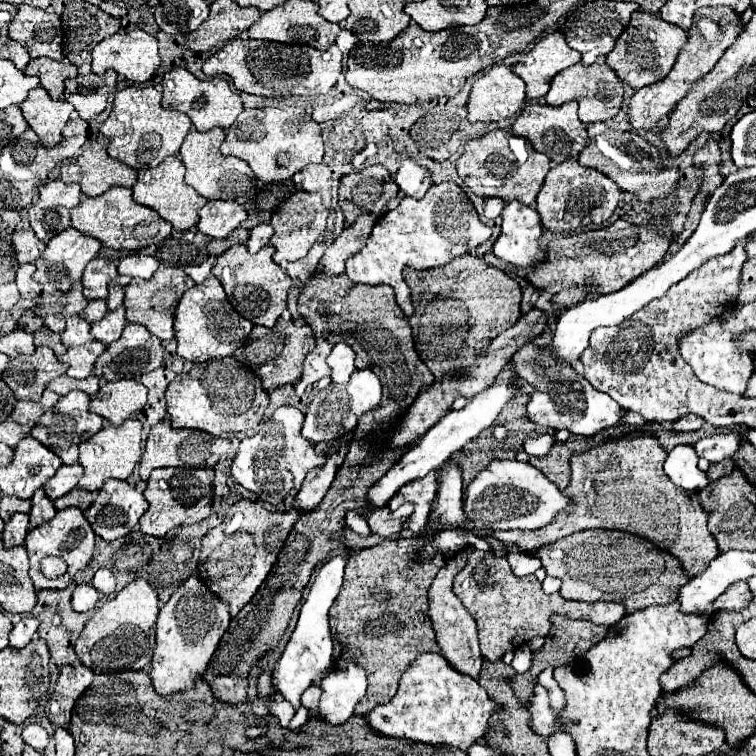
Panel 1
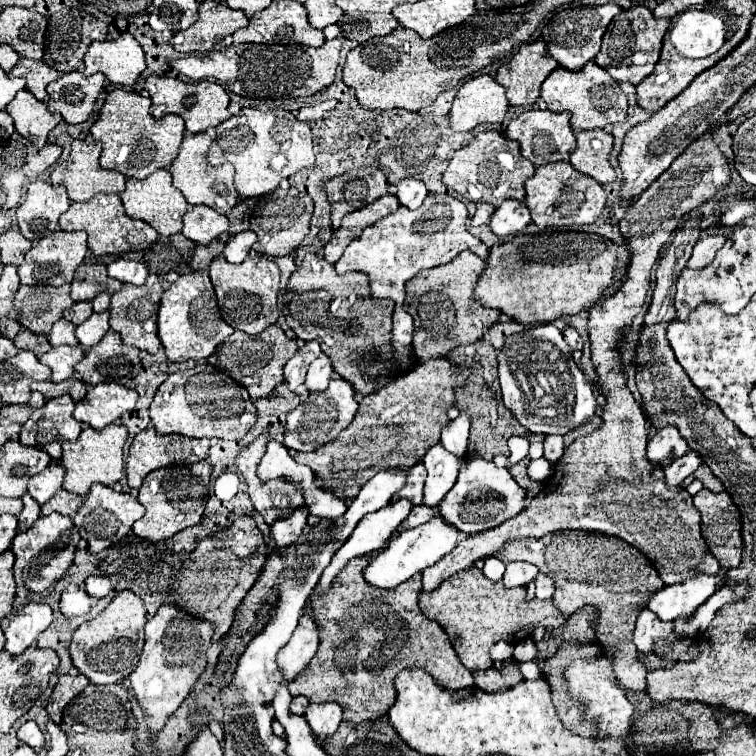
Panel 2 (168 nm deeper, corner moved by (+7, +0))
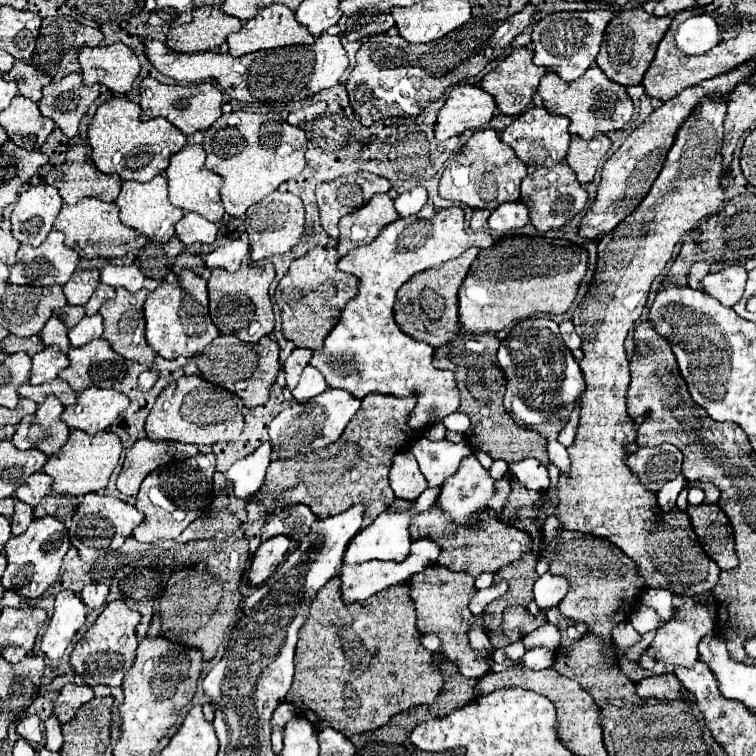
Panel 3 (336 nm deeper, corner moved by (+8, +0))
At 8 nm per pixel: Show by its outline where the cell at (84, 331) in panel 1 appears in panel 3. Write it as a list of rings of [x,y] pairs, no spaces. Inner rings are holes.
[[[51,316],[51,318],[49,318],[49,322],[47,322],[45,328],[43,328],[41,340],[43,340],[45,346],[57,344],[63,352],[67,352],[67,350],[71,348],[71,342],[69,342],[69,338],[67,338],[67,328],[63,326],[61,318],[57,318],[57,316]]]

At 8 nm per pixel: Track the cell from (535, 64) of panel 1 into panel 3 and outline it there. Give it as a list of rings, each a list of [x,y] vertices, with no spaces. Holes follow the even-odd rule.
[[[515,48],[495,70],[491,70],[481,80],[481,88],[495,98],[497,108],[503,114],[517,116],[517,114],[523,114],[531,106],[531,100],[533,100],[533,94],[537,92],[539,80],[547,74],[547,70],[535,66],[531,58],[533,58],[533,52],[529,48]]]

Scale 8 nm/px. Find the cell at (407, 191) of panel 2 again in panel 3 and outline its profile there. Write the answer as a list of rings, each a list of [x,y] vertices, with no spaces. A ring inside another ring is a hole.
[[[415,186],[413,190],[403,192],[395,198],[395,210],[399,216],[409,218],[409,216],[417,214],[425,202],[427,202],[427,190],[423,186]]]

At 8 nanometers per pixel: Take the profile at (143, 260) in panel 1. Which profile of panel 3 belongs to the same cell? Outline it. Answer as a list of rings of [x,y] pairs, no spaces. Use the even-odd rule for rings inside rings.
[[[107,264],[101,270],[101,282],[109,284],[113,288],[127,288],[129,292],[139,292],[143,288],[143,280],[145,274],[137,268],[137,266],[115,266],[115,264]]]

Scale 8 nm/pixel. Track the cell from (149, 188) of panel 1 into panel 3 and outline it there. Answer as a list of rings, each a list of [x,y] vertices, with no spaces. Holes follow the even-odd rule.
[[[163,174],[155,176],[149,182],[123,182],[121,194],[115,200],[119,206],[119,218],[125,226],[131,226],[139,232],[143,232],[147,238],[155,242],[167,242],[175,236],[175,224],[183,218],[183,210],[179,206],[173,206],[167,198],[167,178]]]

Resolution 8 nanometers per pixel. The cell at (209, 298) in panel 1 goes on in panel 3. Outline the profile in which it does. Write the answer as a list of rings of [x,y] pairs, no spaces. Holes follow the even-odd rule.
[[[183,270],[175,282],[163,282],[149,292],[145,300],[145,320],[147,342],[165,360],[175,360],[179,356],[193,358],[221,334],[209,316],[207,280],[191,270]]]

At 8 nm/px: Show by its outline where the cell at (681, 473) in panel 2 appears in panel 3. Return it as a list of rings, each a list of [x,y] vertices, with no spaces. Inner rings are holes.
[[[681,474],[681,478],[673,478],[673,480],[669,480],[669,482],[663,484],[663,488],[661,488],[659,494],[657,494],[657,496],[659,496],[659,498],[657,498],[657,504],[659,504],[659,508],[661,508],[663,512],[675,506],[675,500],[677,500],[677,496],[679,496],[679,492],[683,490],[685,484],[687,484],[687,480],[683,478],[683,474]]]

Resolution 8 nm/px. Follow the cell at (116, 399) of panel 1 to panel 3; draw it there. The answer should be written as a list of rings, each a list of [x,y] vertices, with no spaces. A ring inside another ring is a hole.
[[[87,388],[79,392],[73,406],[67,406],[61,420],[73,430],[83,430],[87,434],[97,434],[109,428],[119,414],[129,406],[129,398],[113,388]]]

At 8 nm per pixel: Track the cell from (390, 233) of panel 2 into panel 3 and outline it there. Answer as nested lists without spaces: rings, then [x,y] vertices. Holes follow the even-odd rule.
[[[425,204],[417,216],[397,218],[381,230],[381,234],[367,246],[359,246],[343,256],[337,264],[339,270],[355,274],[361,280],[357,296],[345,306],[341,320],[325,338],[323,352],[315,352],[311,364],[323,372],[329,388],[349,390],[353,396],[363,398],[371,392],[407,396],[417,392],[417,408],[409,416],[409,426],[419,430],[425,424],[441,422],[459,406],[459,392],[451,370],[433,366],[433,348],[417,342],[397,326],[393,318],[393,304],[397,290],[417,272],[457,258],[471,246],[489,248],[493,236],[487,232],[467,234],[463,228],[463,210],[459,206],[437,210]]]

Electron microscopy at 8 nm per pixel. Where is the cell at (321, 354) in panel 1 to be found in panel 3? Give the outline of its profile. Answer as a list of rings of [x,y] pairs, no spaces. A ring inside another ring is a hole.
[[[295,348],[289,358],[285,358],[283,368],[285,368],[285,376],[287,376],[287,388],[293,390],[293,386],[297,386],[299,376],[303,372],[303,368],[309,364],[313,352],[309,348]]]

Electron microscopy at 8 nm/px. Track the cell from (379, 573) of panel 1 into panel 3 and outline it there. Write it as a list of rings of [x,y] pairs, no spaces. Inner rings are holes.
[[[329,580],[311,600],[307,622],[299,630],[295,650],[295,676],[285,702],[291,702],[297,716],[313,722],[315,728],[331,726],[345,736],[381,728],[393,714],[405,712],[419,704],[431,706],[445,684],[445,676],[437,666],[441,652],[431,652],[421,644],[421,632],[415,626],[415,606],[409,598],[409,584],[397,584],[365,602],[347,604],[341,598],[341,580]]]

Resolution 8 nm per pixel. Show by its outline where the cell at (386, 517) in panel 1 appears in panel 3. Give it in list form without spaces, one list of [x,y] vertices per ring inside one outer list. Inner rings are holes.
[[[471,454],[461,460],[455,476],[441,486],[441,494],[433,506],[443,510],[449,520],[467,526],[477,512],[487,510],[495,492],[495,480]]]

